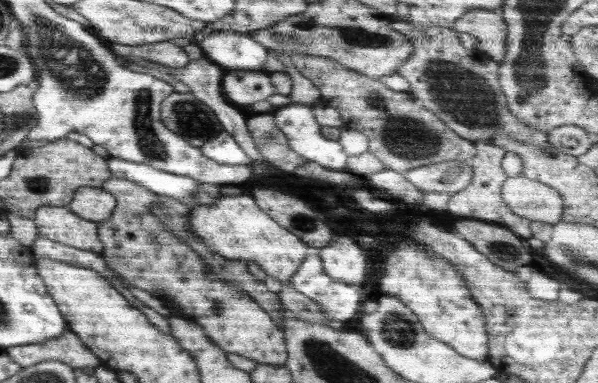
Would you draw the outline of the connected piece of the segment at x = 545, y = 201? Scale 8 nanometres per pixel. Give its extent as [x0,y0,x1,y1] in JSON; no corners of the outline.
[502,176,563,226]

